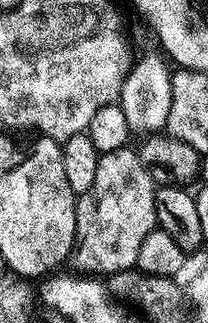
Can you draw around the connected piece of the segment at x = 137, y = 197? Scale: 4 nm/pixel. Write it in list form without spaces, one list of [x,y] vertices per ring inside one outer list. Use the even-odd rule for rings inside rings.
[[[125,147],[118,151],[101,153],[98,159],[98,172],[94,175],[94,183],[90,191],[79,194],[76,202],[76,241],[72,245],[70,265],[80,275],[111,275],[133,268],[138,259],[138,250],[142,247],[142,239],[151,229],[157,228],[154,199],[158,186],[142,167],[140,154],[135,148]]]

